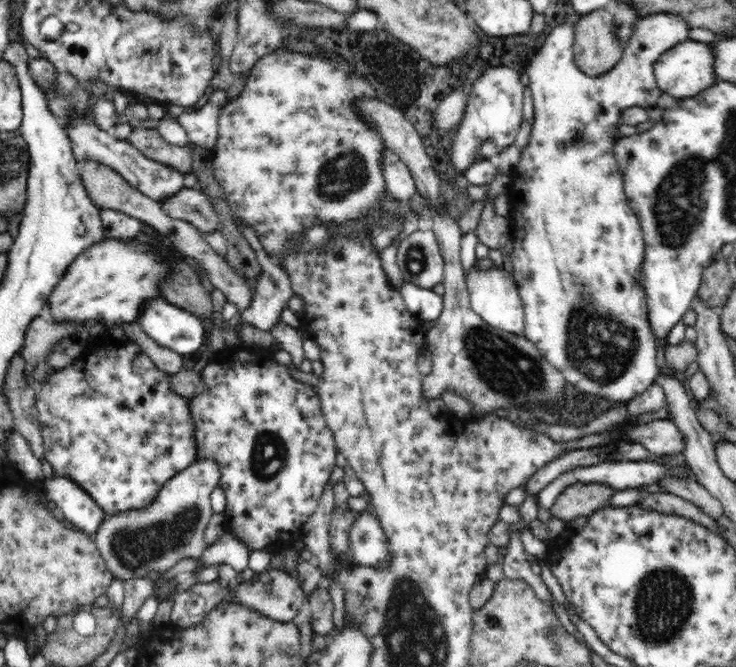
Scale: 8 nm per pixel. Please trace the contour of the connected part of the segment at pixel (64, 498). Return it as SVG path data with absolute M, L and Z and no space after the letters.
M53 473L45 475L41 481L45 487L47 499L54 500L62 510L66 519L93 538L101 525L105 512L98 503L84 490L81 485L70 477L58 476Z

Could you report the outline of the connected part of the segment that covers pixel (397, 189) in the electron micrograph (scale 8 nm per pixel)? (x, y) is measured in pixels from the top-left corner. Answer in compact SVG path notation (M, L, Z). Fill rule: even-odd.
M388 148L383 150L381 169L386 192L394 195L398 201L409 201L418 193L411 172L402 159Z

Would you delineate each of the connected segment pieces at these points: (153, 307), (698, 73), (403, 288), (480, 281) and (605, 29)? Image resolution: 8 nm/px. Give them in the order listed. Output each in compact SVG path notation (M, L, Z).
M162 298L146 302L136 321L158 345L181 355L199 351L206 340L207 323Z
M688 38L677 45L671 44L669 49L654 62L654 75L658 88L677 100L696 96L718 82L713 62L714 53L708 43Z
M405 282L400 286L400 293L406 309L422 322L435 321L442 314L444 301L442 296L435 294L432 289L422 289Z
M495 265L490 270L473 267L467 276L467 290L472 311L486 321L487 325L517 336L525 335L525 313L522 300L510 272L506 272L504 268L497 268Z
M605 9L581 15L574 25L574 63L592 77L616 67L623 49L614 33L614 17Z

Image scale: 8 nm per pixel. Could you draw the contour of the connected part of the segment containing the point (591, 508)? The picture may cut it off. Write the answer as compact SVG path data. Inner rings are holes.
M572 483L557 495L549 509L554 517L567 522L579 516L589 517L595 510L606 507L615 491L604 483Z

